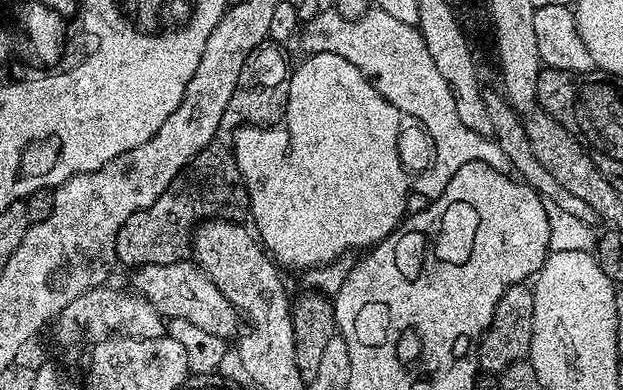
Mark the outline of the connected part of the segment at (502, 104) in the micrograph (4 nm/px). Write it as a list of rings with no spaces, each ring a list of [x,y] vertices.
[[[485,89],[484,103],[492,125],[491,137],[498,144],[498,148],[502,148],[502,152],[506,152],[509,167],[513,171],[516,169],[514,171],[515,177],[526,183],[527,186],[533,186],[541,198],[558,204],[558,208],[562,208],[562,212],[570,212],[570,216],[578,216],[578,220],[582,220],[587,226],[595,227],[598,219],[594,208],[590,208],[590,204],[585,204],[583,200],[578,200],[578,196],[566,192],[566,188],[562,188],[562,184],[558,184],[558,180],[554,180],[550,176],[550,172],[546,172],[546,168],[542,168],[542,163],[538,160],[538,156],[534,156],[528,143],[528,137],[524,131],[524,118],[516,113],[515,108],[508,103],[503,93],[499,89]]]

